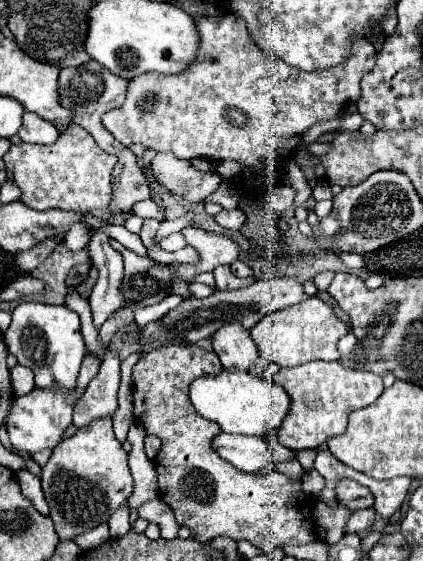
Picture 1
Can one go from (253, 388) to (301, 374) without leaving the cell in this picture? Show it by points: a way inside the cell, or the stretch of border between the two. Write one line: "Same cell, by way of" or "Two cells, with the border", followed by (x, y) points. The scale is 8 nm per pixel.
Two cells, with the border (269, 437), (270, 431), (278, 430), (282, 423), (285, 422), (291, 405), (288, 393), (273, 380)

